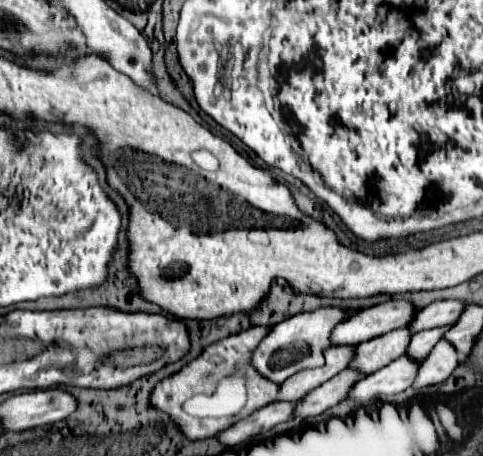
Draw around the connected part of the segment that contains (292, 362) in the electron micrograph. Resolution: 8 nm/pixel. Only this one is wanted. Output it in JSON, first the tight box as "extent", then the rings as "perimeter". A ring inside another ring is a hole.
{"extent":[250,308,348,384],"perimeter":[[[318,308],[314,312],[302,312],[302,314],[296,314],[292,318],[286,318],[282,322],[274,324],[270,328],[268,336],[264,336],[260,346],[252,352],[252,358],[250,358],[252,368],[260,376],[280,384],[304,368],[324,366],[322,350],[328,348],[328,330],[332,326],[336,326],[336,322],[340,322],[340,318],[346,318],[346,316],[348,316],[348,312],[344,312],[344,310]]]}

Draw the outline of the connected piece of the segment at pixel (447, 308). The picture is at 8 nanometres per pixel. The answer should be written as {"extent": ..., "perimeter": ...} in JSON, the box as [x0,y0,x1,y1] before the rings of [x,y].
{"extent":[408,300,464,334],"perimeter":[[[458,300],[432,302],[430,306],[426,306],[414,314],[414,318],[408,324],[408,330],[410,330],[410,334],[418,334],[422,330],[448,326],[448,324],[456,322],[456,318],[460,316],[460,310],[464,310],[464,304]]]}

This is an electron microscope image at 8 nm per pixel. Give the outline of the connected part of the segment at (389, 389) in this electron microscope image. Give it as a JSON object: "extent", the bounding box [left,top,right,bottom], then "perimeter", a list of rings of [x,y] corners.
{"extent":[348,356,418,410],"perimeter":[[[402,356],[394,362],[390,362],[388,366],[384,366],[382,370],[360,378],[350,388],[348,400],[354,404],[354,410],[356,410],[382,396],[400,394],[406,388],[410,388],[410,384],[414,382],[416,370],[418,370],[418,364],[412,362],[408,356]]]}

